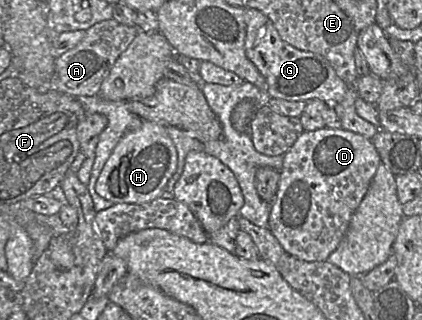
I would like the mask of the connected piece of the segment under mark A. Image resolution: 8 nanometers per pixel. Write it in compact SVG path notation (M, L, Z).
M113 18L94 24L75 47L55 59L54 87L73 96L98 95L115 61L140 31L137 26L127 26Z

